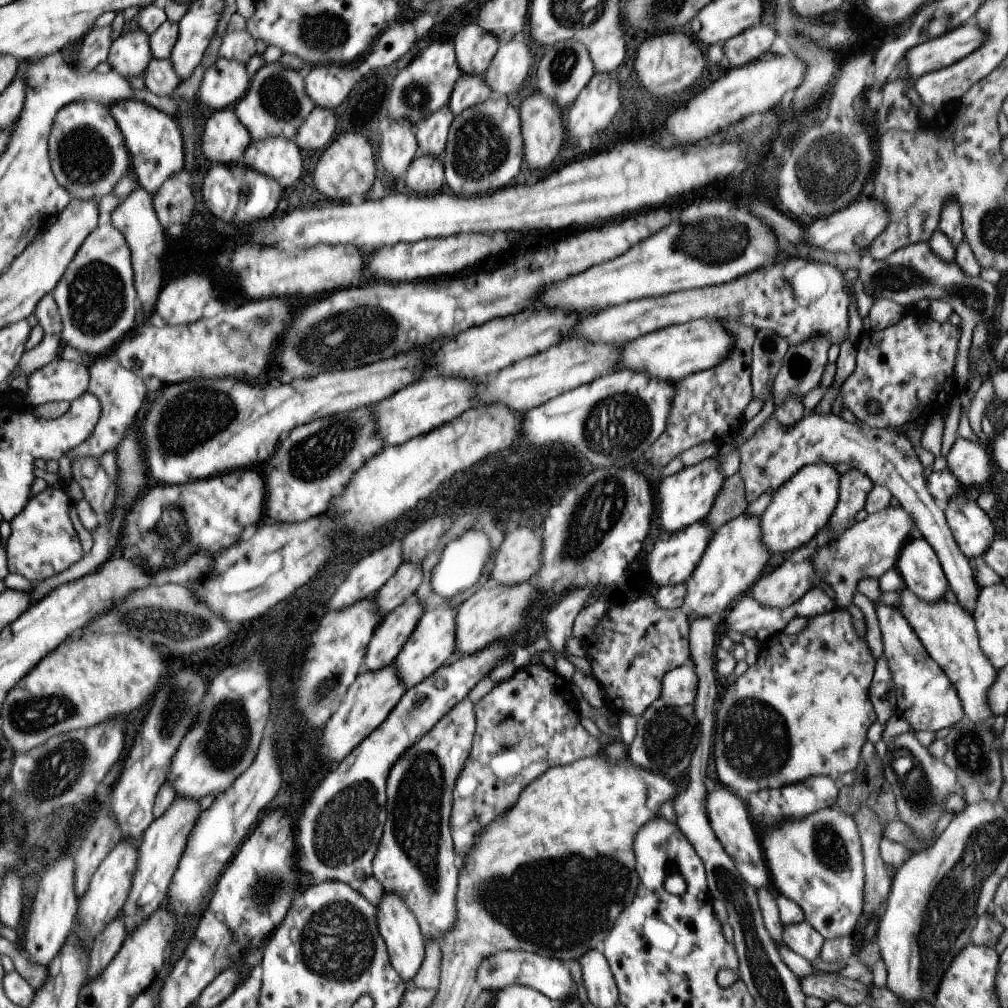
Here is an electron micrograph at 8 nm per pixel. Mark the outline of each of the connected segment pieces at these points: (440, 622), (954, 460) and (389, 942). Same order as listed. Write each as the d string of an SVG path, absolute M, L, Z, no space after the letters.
M440 606L432 610L424 611L417 620L415 628L403 645L397 656L391 662L391 668L395 668L395 676L406 689L422 682L427 676L434 674L441 665L445 665L447 659L453 654L453 638L455 638L455 612L451 606Z
M956 436L945 458L946 468L958 480L960 489L987 487L991 462L987 448Z
M383 891L383 896L377 904L376 914L378 931L385 943L391 966L404 982L411 981L423 960L424 942L423 936L419 932L418 922L415 922L411 911L405 908L403 900L399 900L399 896L395 896L395 892Z

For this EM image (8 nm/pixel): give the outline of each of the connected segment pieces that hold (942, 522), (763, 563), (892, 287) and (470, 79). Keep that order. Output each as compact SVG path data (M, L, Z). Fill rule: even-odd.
M805 412L804 417L793 427L781 428L774 418L768 418L735 450L740 454L739 474L744 482L746 504L761 496L763 492L775 492L800 468L813 463L830 465L848 464L868 476L874 485L886 486L899 506L910 516L925 542L932 548L948 589L953 592L956 603L969 615L976 605L980 588L974 581L968 560L959 550L947 526L942 506L934 500L923 479L923 469L911 443L898 430L864 428L857 422L849 423L830 412L817 414Z
M745 511L713 532L695 570L685 582L685 600L681 612L690 622L707 615L717 622L725 617L725 608L746 590L773 563L768 548L760 541L760 518Z
M928 241L916 242L898 248L886 256L881 262L875 262L867 252L863 252L858 264L857 278L863 286L863 292L873 297L873 302L879 299L889 299L900 307L911 307L920 298L927 300L943 300L960 318L960 337L957 341L957 352L954 364L954 378L960 387L970 380L968 373L968 350L972 337L972 330L978 322L989 320L995 308L997 292L995 285L984 281L979 276L966 275L953 260L947 262L933 254Z
M460 74L451 89L447 105L452 116L455 116L466 108L482 103L490 96L497 96L497 94L492 94L483 75Z

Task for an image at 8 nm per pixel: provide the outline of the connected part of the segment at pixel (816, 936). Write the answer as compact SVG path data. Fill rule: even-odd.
M804 920L782 925L781 941L793 952L811 962L820 954L822 936Z

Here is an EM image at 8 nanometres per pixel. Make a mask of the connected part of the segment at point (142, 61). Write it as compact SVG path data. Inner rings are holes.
M137 28L113 39L106 62L112 70L127 79L129 76L142 76L151 58L147 34Z

